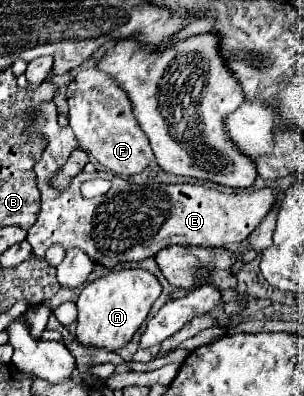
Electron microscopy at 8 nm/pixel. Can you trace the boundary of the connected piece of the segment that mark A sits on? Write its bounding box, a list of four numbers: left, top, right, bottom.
[77,268,161,350]

